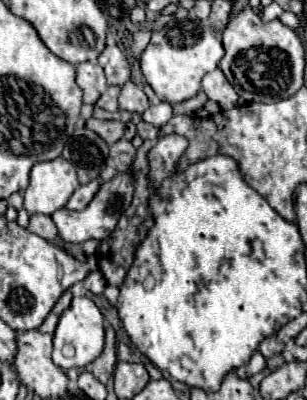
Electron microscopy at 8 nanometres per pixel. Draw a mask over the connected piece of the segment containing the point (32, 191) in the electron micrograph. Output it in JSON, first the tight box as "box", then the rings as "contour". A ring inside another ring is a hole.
{"box":[25,158,79,214],"contour":[[[65,158],[39,162],[31,170],[31,182],[25,190],[25,210],[29,214],[53,214],[65,208],[69,196],[79,188],[77,170]]]}

